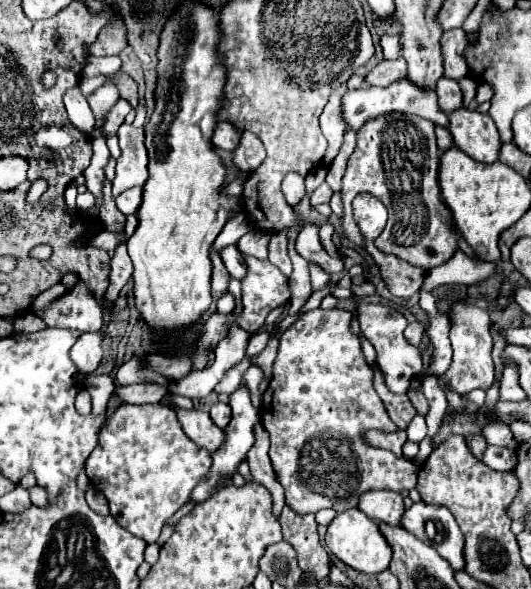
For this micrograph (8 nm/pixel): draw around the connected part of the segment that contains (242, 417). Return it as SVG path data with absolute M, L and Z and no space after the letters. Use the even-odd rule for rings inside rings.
M238 387L238 391L230 395L230 407L232 407L232 419L230 419L230 423L224 427L226 439L224 439L222 447L214 453L214 467L212 467L212 471L210 471L210 479L206 479L206 483L200 483L200 485L194 489L192 501L202 503L204 499L212 497L212 495L214 495L214 491L216 491L214 487L216 487L218 479L220 479L222 475L232 477L232 475L238 471L240 461L244 461L244 459L246 459L246 453L248 453L248 451L250 451L250 447L254 445L254 425L260 421L260 411L252 407L248 387Z

